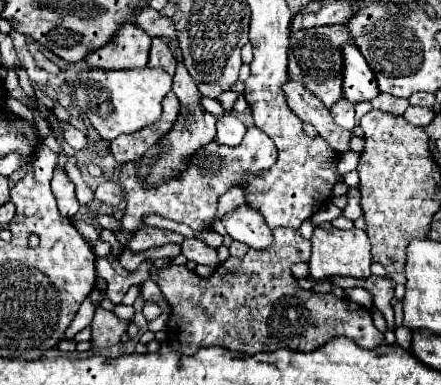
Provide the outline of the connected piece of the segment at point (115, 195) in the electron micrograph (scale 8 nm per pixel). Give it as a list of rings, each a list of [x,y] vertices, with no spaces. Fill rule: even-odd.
[[[104,181],[104,183],[96,189],[96,199],[102,201],[104,205],[116,209],[116,207],[122,203],[122,199],[124,199],[124,191],[122,191],[122,187],[120,187],[118,183],[114,183],[114,181]]]

